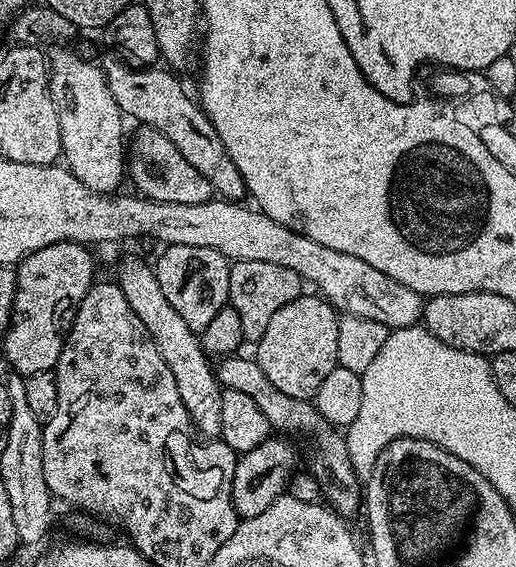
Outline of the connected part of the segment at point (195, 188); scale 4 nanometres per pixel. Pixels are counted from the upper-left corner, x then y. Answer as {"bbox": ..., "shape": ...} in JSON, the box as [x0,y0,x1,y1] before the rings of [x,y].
{"bbox":[127,126,215,206],"shape":[[[144,126],[136,129],[133,141],[130,139],[127,144],[131,155],[127,160],[127,176],[138,193],[146,200],[158,200],[159,202],[184,202],[186,206],[195,206],[199,202],[207,202],[214,199],[215,193],[211,182],[175,150],[175,145],[159,134],[159,130],[146,128]]]}

